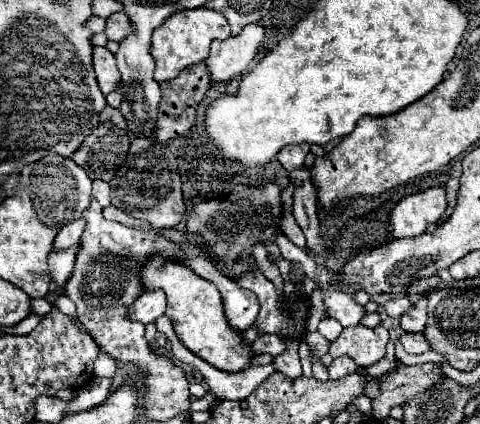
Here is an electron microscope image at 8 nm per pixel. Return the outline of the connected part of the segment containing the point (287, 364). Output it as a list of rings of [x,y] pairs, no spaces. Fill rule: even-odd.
[[[286,340],[286,352],[274,358],[274,368],[280,370],[282,374],[290,376],[290,378],[298,378],[302,374],[302,366],[298,360],[298,342],[296,340]]]

